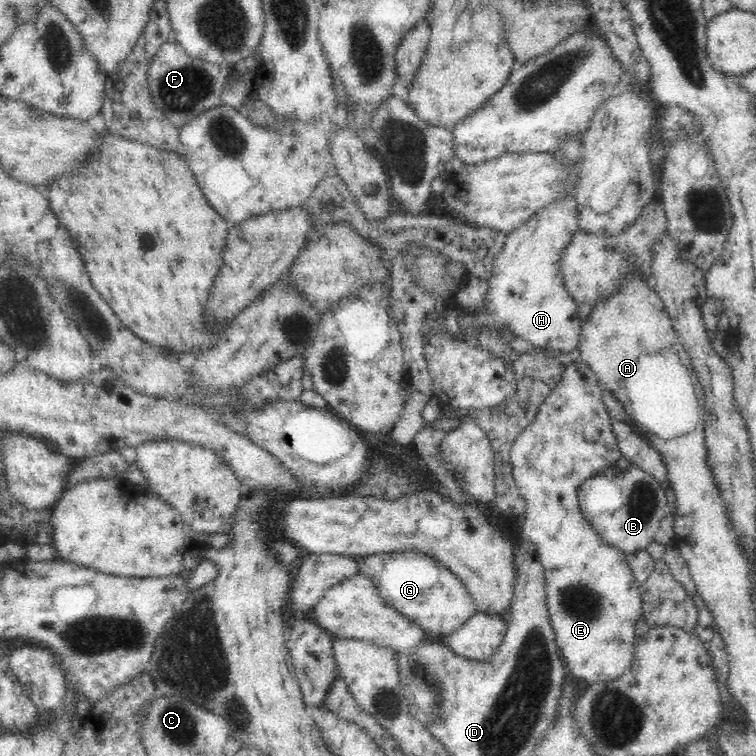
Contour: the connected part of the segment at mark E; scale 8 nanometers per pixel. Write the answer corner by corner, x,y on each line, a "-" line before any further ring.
574,355
566,359
566,368
562,380
547,396
544,404
540,406
538,416
527,426
512,443
510,449
510,458
513,468
513,478
521,492
521,495
526,501
526,510
523,512
522,526
519,534
526,542
531,542
535,546
535,556
541,562
544,569
545,589
546,589
546,604
548,605
548,616
554,629
556,645
559,648
559,654
564,657
562,662
566,662
565,670
568,672
570,680
577,682
579,679
585,680
589,684
594,682
612,682
616,678
620,678
634,660
634,640
636,632
636,623
643,618
642,616
642,591
641,584
633,577
633,572
627,561
627,554
612,545
606,544
605,540
592,528
588,519
580,510
580,501
578,501
578,492
580,486
587,480
593,477
601,476
600,472
608,468
612,468
617,460
620,460
622,453
618,446
618,439
612,431
612,418
605,408
602,400
602,392
604,388
598,381
596,374
587,366
586,363
579,361

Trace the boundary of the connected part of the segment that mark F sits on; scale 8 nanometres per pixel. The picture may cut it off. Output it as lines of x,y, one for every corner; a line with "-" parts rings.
171,39
164,42
151,58
147,79
154,104
162,109
169,126
177,130
204,110
223,104
228,71
217,64
190,56
180,43

